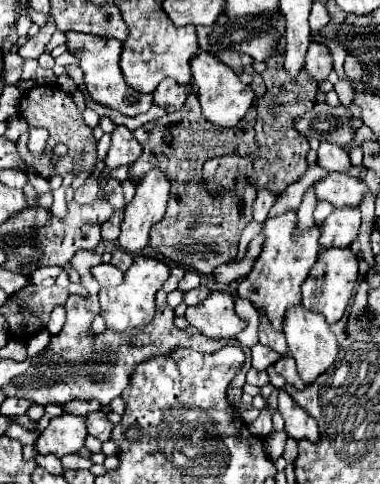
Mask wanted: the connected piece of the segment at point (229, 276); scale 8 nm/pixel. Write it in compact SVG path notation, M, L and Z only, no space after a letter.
M257 235L249 247L247 247L247 253L243 259L235 259L235 261L227 261L219 267L215 267L213 271L213 277L217 279L217 283L223 283L223 285L233 285L235 279L241 279L243 275L247 275L247 271L251 271L259 251L261 251L261 243L263 243L263 237Z

